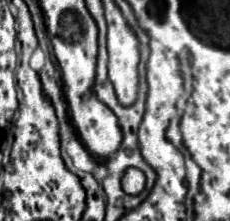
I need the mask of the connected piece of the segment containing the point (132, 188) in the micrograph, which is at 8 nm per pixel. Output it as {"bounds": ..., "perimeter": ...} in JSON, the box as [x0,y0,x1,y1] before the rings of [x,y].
{"bounds":[121,168,145,196],"perimeter":[[[129,168],[125,176],[121,178],[121,186],[125,194],[129,196],[139,196],[145,190],[145,174],[139,168]]]}

